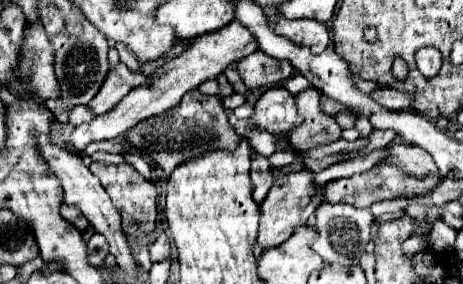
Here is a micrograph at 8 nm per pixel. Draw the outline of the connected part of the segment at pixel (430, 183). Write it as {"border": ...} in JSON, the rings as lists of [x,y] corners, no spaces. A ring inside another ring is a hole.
{"border":[[[383,163],[377,167],[377,173],[371,169],[371,171],[365,171],[365,173],[359,173],[359,175],[353,175],[353,177],[347,177],[347,179],[337,179],[333,183],[329,183],[325,187],[325,201],[329,203],[349,203],[357,209],[365,209],[369,207],[371,203],[377,203],[377,201],[385,201],[385,199],[397,199],[397,197],[409,197],[409,195],[415,195],[415,193],[425,193],[429,189],[435,189],[439,183],[437,179],[433,177],[411,177],[395,167],[395,165],[389,165],[389,163]]]}

